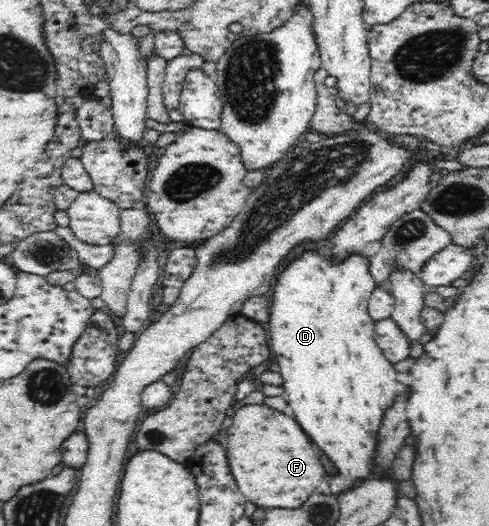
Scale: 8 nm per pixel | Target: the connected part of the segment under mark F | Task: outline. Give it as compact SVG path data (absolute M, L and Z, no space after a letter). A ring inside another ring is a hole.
M264 402L237 406L232 426L227 428L226 452L232 474L238 482L240 492L248 502L260 508L300 508L308 496L316 492L324 480L324 466L300 430L298 422L278 410L268 408Z

